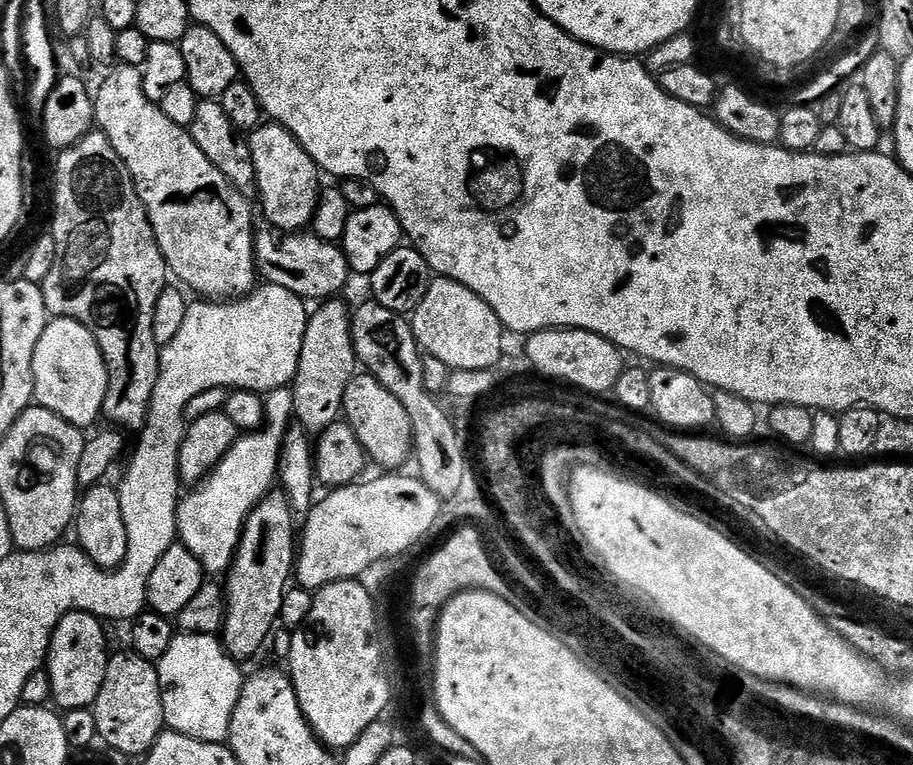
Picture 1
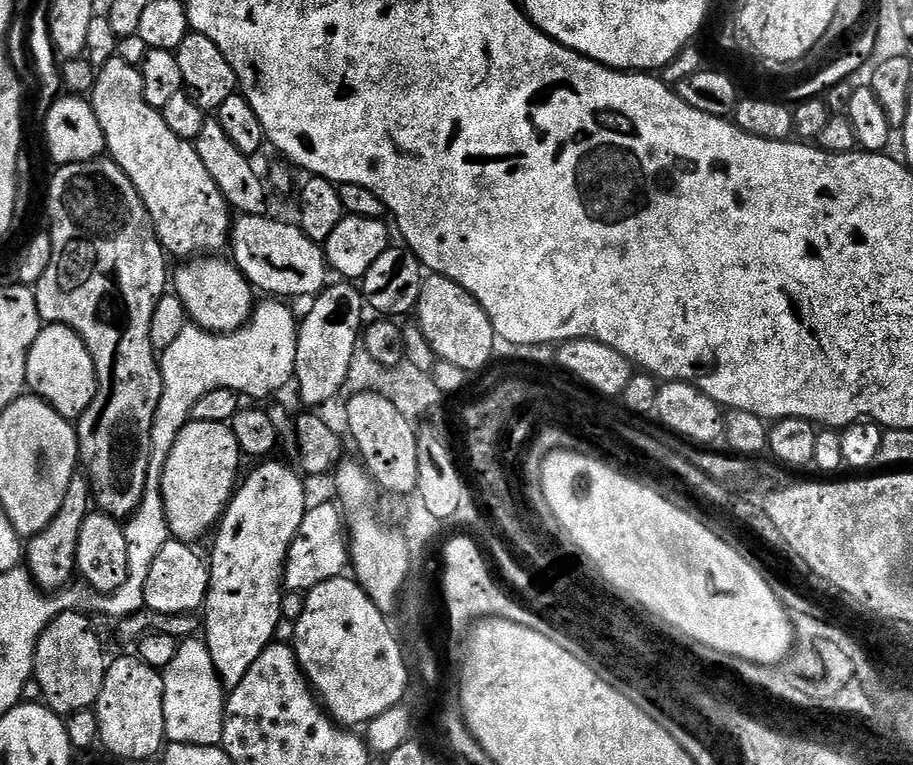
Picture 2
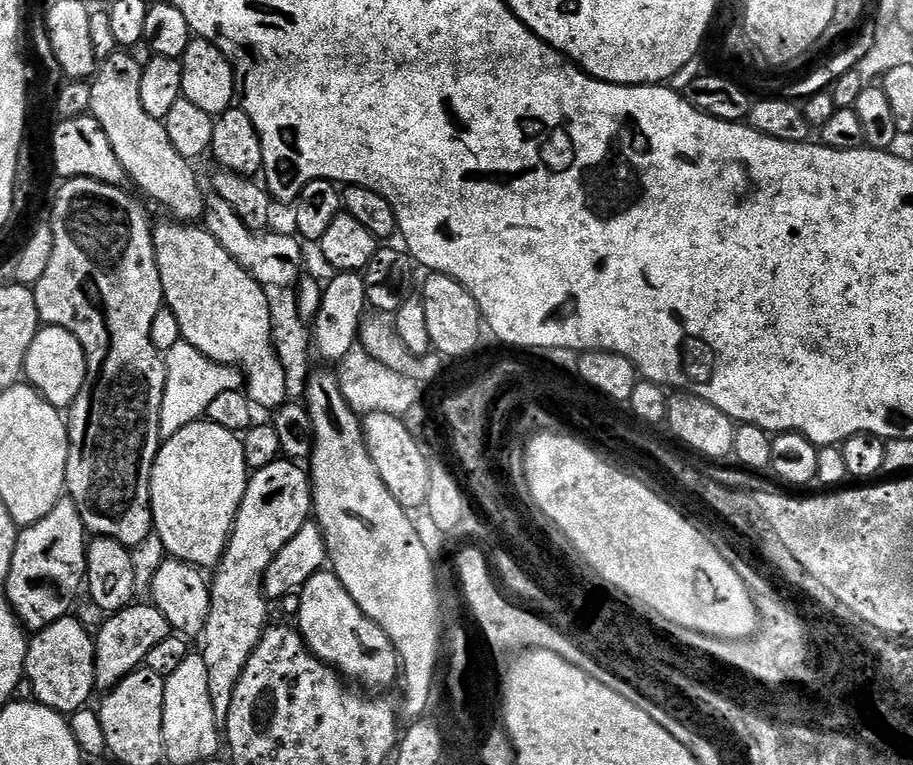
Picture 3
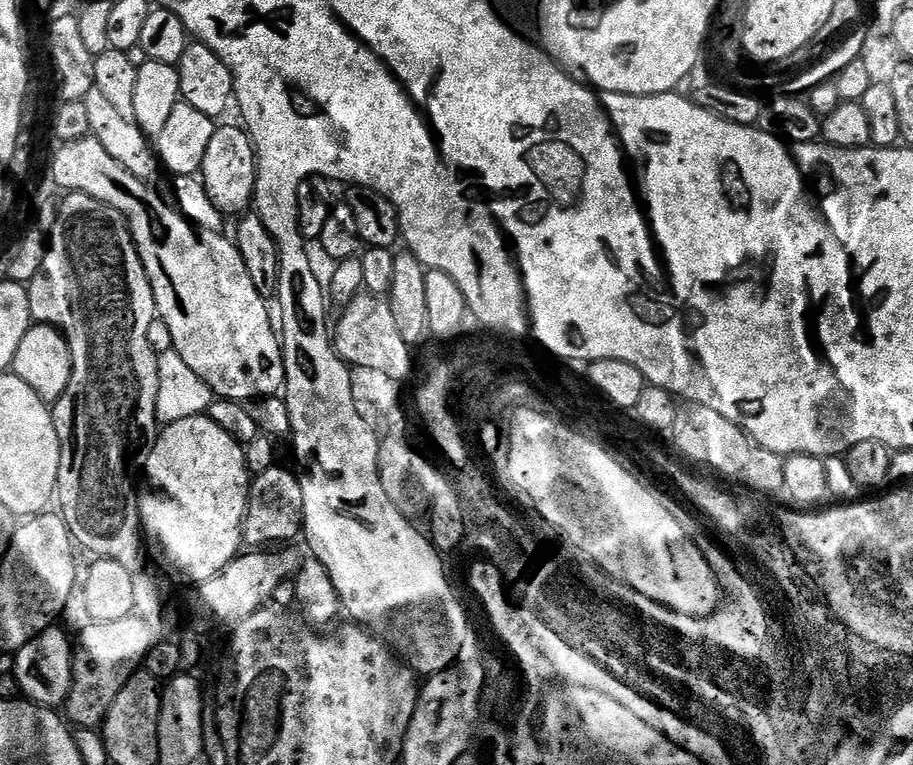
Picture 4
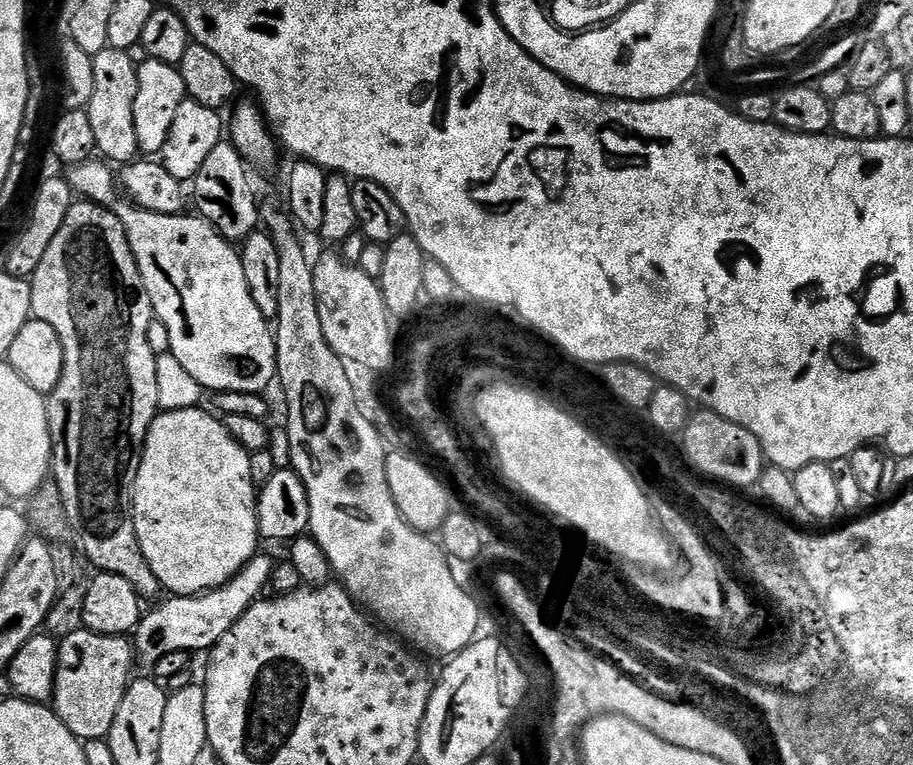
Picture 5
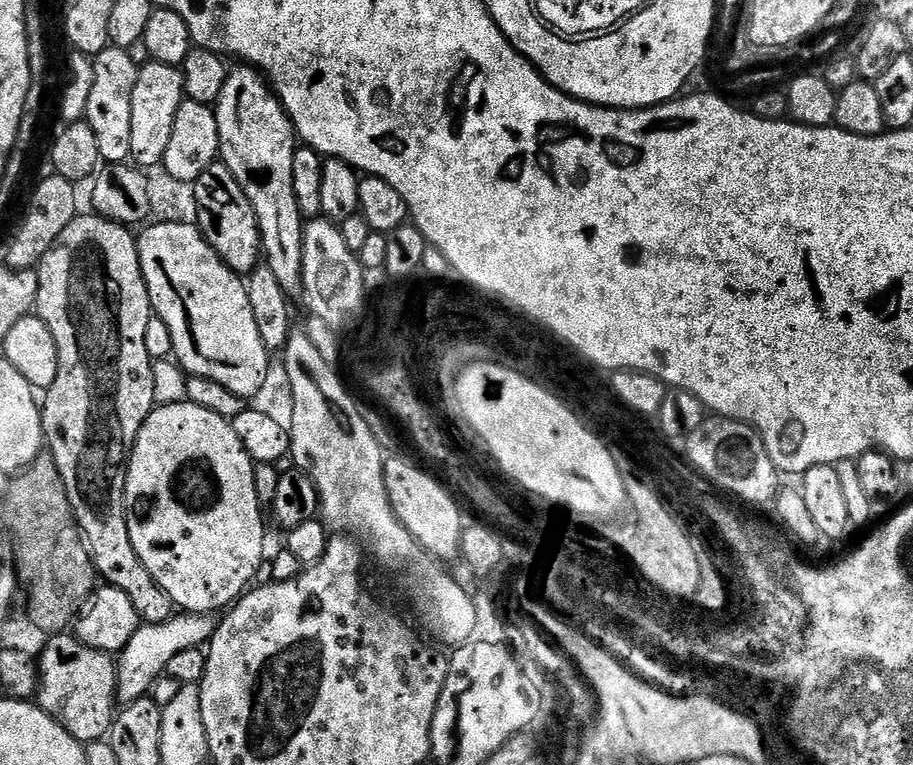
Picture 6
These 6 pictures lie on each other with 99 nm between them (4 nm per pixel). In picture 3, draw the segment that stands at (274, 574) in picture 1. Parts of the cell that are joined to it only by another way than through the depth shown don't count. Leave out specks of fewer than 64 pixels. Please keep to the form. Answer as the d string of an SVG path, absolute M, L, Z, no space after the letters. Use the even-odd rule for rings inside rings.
M287 458L270 462L270 466L257 468L249 475L246 494L242 498L242 506L236 515L232 533L224 556L214 569L216 577L210 580L211 596L209 620L206 622L202 635L204 649L202 655L206 662L206 678L210 678L210 702L214 702L214 722L217 726L227 725L230 714L230 702L234 702L234 690L238 686L238 678L242 678L242 670L254 652L258 642L264 637L264 629L269 627L268 607L270 601L264 595L264 575L274 562L278 550L294 538L302 530L304 524L309 523L313 515L312 481L309 473L304 472L299 463Z

